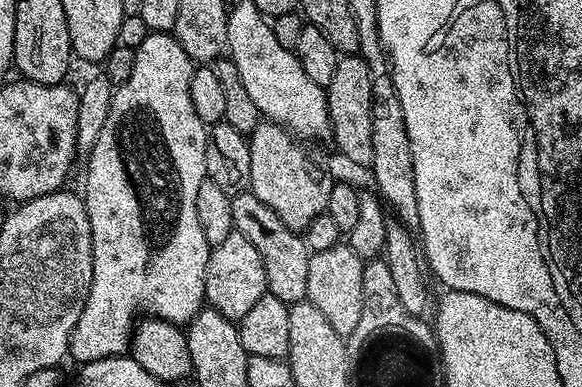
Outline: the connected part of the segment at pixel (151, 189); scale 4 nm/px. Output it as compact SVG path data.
M148 33L145 41L135 52L133 74L129 81L115 87L115 96L109 109L109 117L101 129L101 137L93 145L86 156L87 159L87 216L91 222L91 252L93 253L93 281L89 285L89 297L85 301L85 309L81 309L81 317L77 317L77 325L71 334L69 348L70 358L76 359L76 364L92 363L98 359L108 359L114 355L127 355L131 337L135 333L138 315L150 317L152 320L163 320L178 325L186 325L199 314L205 300L205 269L211 256L211 248L205 241L205 233L201 233L201 225L197 221L197 189L201 181L207 178L205 165L205 149L207 148L208 128L197 117L193 109L193 100L189 97L189 81L193 70L193 60L185 53L171 33Z

